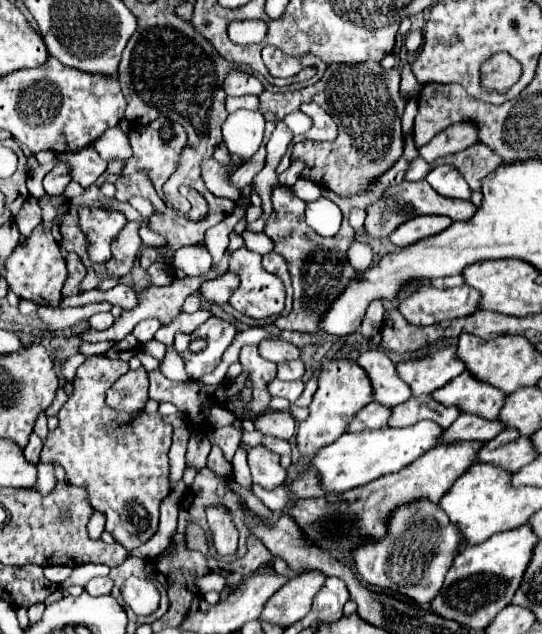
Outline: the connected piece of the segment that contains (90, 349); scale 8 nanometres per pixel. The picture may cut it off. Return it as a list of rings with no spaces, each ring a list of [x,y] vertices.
[[[107,340],[107,342],[101,342],[101,344],[83,344],[83,346],[81,346],[81,354],[85,354],[85,356],[105,354],[105,352],[111,350],[115,344],[117,344],[115,340]]]

